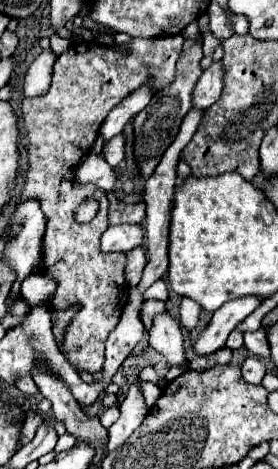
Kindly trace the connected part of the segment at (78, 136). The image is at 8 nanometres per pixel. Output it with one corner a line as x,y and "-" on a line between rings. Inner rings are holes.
174,34
156,38
132,38
126,45
117,48
105,48
97,42
77,42
71,44
67,52
63,52
53,68
53,82
47,94
37,96
37,98
25,98
23,100
23,122
27,128
27,138
29,138
29,170
27,170
27,182
23,190
23,200
27,198
39,198
41,208
47,216
47,230
45,230
45,254
43,254
43,272
53,276
57,280
57,292
51,300
51,308
61,310
71,304
79,304
81,310
75,314
73,322
67,328
65,334
65,356
75,368
83,368
89,374
95,374
101,370
105,362
105,340
109,332
117,326
117,320
123,312
123,306
127,304
129,296
129,286
125,280
125,254
115,252
115,254
105,254
99,250
99,238
109,226
109,200
105,192
97,186
89,184
75,184
73,182
73,172
75,166
81,164
81,160
87,156
91,144
97,138
97,132
107,118
107,114
131,92
135,92
139,86
149,84
153,94
161,92
169,82
175,78
175,64
181,56
183,50
183,36
-
87,198
93,198
99,202
97,216
91,222
79,224
75,220
75,210
79,208
81,202
-
71,348
75,350
77,358
71,358

